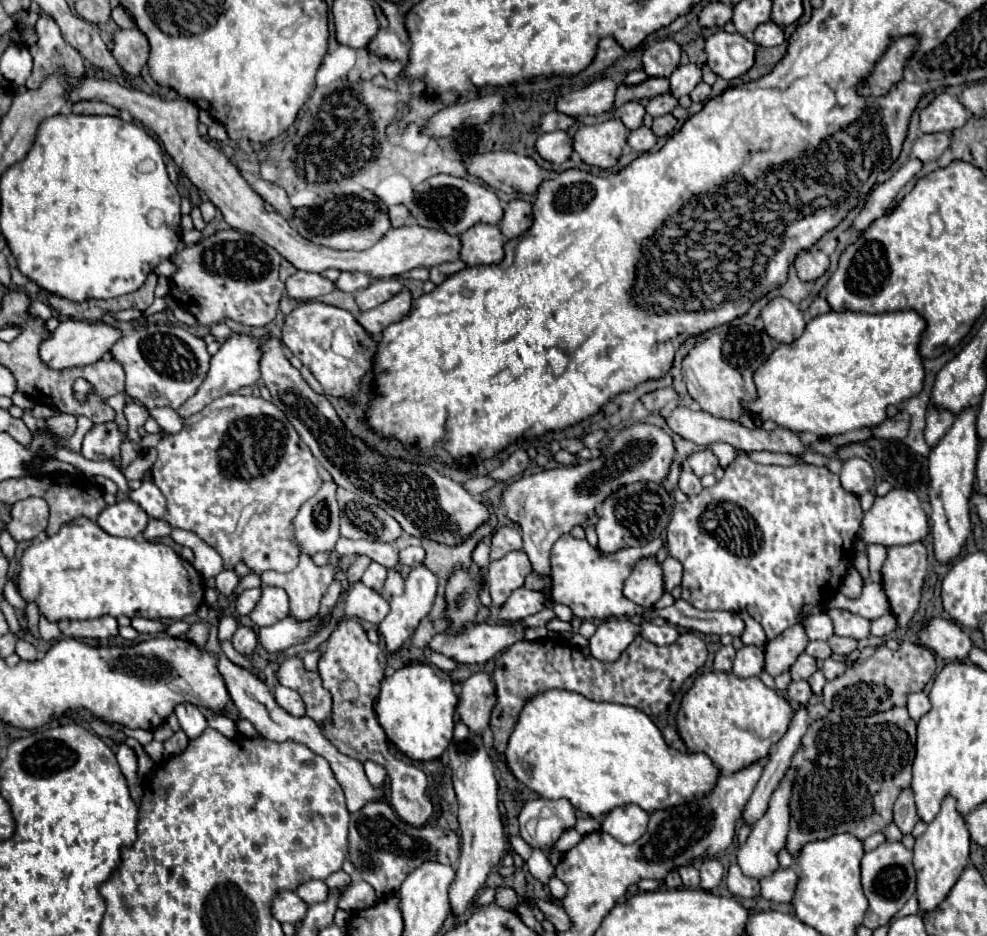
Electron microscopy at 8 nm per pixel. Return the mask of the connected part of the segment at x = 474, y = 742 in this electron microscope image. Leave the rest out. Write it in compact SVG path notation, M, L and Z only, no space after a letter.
M457 718L455 734L447 748L447 754L449 754L449 766L453 770L453 786L459 800L459 828L463 840L455 880L449 888L449 902L451 902L451 914L463 916L473 906L473 898L477 896L479 888L483 888L491 868L501 862L505 854L505 840L503 840L501 816L497 810L495 766L489 758L489 750L481 740L481 734L469 730Z

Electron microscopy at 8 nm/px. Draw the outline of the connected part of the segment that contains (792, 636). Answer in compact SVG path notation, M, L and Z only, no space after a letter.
M797 622L793 628L787 628L777 638L773 638L765 648L765 670L771 676L777 676L791 668L791 664L797 660L797 656L805 650L809 638L801 622Z

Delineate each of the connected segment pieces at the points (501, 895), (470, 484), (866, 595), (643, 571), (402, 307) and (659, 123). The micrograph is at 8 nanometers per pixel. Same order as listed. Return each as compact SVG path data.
M499 888L497 890L497 896L495 896L495 902L507 910L515 910L517 904L519 904L519 898L515 894L515 890L511 888Z
M475 476L475 478L471 478L471 480L465 482L465 490L467 490L471 496L479 496L481 492L493 488L495 484L501 484L501 482L489 478L489 476Z
M865 582L863 592L857 600L849 600L847 596L835 594L829 602L827 608L841 608L841 610L849 610L853 614L859 614L863 618L875 620L883 614L889 614L889 600L885 600L885 590L881 588L879 582Z
M655 556L641 558L635 566L631 576L625 580L623 594L639 604L639 606L653 606L665 592L665 580L663 580L663 568L661 562L657 562Z
M403 288L397 296L389 298L387 302L379 304L377 308L371 308L371 310L361 312L361 316L357 318L357 322L373 338L379 338L381 332L383 332L383 328L377 328L377 324L389 326L393 322L399 322L409 310L411 310L411 292L409 292L409 288Z
M665 114L665 116L657 116L651 128L657 136L667 136L675 130L675 126L677 126L677 118L673 114Z

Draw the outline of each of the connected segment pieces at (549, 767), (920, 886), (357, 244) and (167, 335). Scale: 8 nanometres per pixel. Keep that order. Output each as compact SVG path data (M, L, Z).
M547 690L525 704L509 738L505 758L511 774L519 782L529 786L543 798L567 798L573 808L593 818L605 816L621 804L637 804L651 814L661 808L673 808L693 802L701 796L709 796L721 774L717 764L707 754L677 752L675 748L669 748L661 736L661 730L639 708L609 702L591 702L585 696L567 690Z
M947 796L941 804L939 814L933 822L929 822L927 830L915 840L913 846L913 864L917 870L917 900L921 910L933 910L939 902L945 900L961 872L969 862L969 832L963 816L955 808L953 796Z
M349 194L335 196L333 200L327 200L321 206L297 208L295 216L291 220L291 226L303 238L317 242L321 246L333 248L333 250L367 250L373 244L377 244L377 240L381 240L381 236L385 236L385 232L391 230L389 212L387 212L385 202L365 200L365 198L349 196Z
M159 324L139 326L137 330L123 334L113 344L111 356L125 370L127 396L141 402L145 408L155 408L155 406L179 408L201 386L209 370L209 358L211 358L201 338L189 334L185 328L159 326Z

